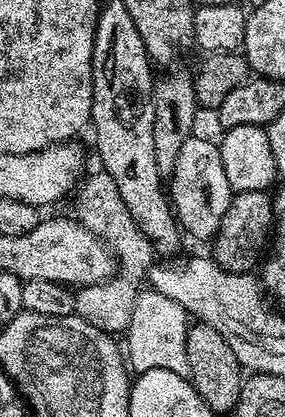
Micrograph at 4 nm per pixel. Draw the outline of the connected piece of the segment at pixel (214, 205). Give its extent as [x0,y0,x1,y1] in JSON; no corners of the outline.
[166,134,234,241]

